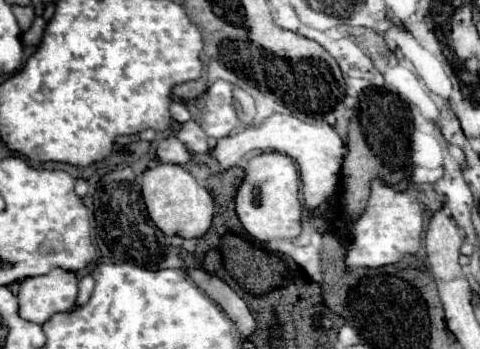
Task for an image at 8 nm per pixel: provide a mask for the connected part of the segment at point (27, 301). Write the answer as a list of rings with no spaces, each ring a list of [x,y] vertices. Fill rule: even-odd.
[[[54,269],[42,277],[20,281],[20,317],[44,325],[54,313],[68,311],[76,303],[78,279],[74,273]]]

